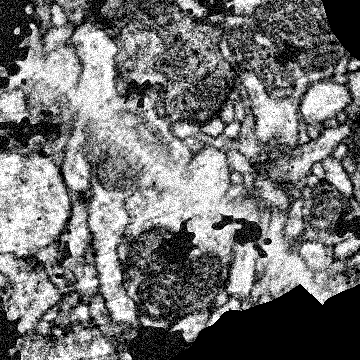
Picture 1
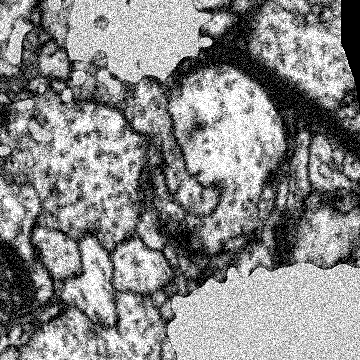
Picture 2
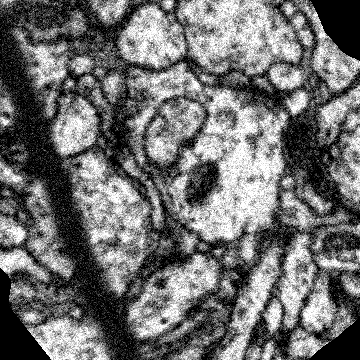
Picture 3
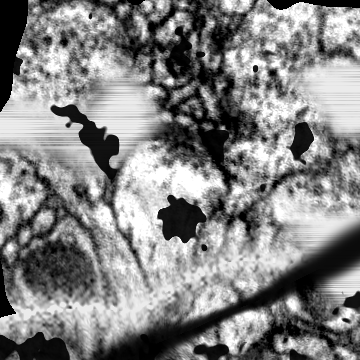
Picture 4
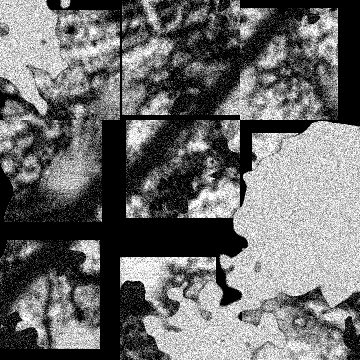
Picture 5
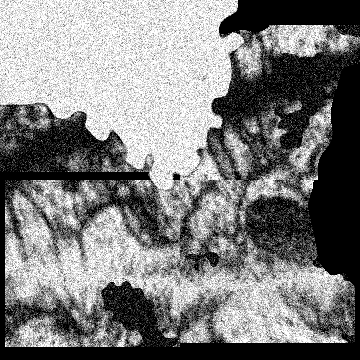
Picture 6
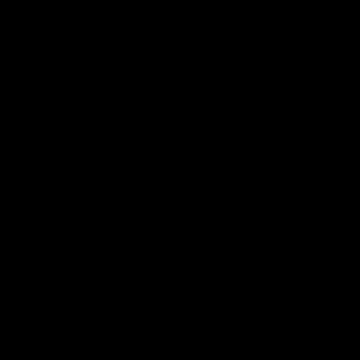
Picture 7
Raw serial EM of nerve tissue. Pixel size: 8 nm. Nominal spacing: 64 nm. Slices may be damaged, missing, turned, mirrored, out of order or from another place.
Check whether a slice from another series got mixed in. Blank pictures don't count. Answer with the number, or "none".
1

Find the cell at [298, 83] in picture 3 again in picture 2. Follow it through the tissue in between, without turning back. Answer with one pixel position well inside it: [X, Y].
[324, 179]

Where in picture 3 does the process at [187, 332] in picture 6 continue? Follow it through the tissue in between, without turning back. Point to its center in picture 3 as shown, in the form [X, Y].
[110, 4]

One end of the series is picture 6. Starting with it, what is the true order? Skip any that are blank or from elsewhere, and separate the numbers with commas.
6, 4, 5, 2, 3

